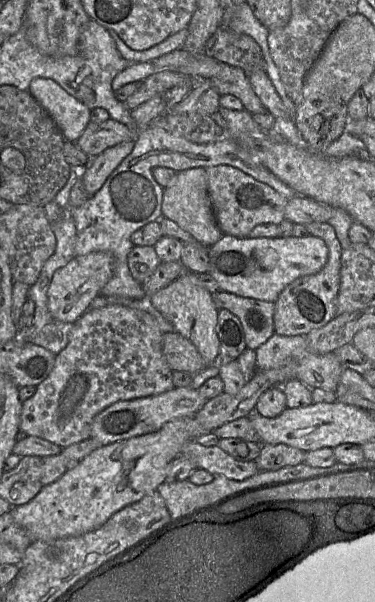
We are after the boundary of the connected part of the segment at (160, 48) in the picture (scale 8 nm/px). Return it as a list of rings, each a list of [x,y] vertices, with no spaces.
[[[184,28],[149,49],[136,51],[128,47],[113,30],[107,30],[111,38],[114,40],[121,57],[131,62],[150,62],[172,51],[181,49],[188,34],[187,28]]]

